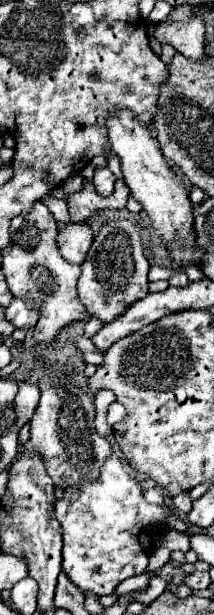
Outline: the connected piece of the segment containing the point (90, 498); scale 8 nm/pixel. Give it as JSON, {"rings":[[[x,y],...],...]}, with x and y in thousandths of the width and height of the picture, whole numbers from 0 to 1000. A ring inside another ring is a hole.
{"rings":[[[528,733],[509,750],[491,750],[463,782],[388,789],[388,795],[304,798],[294,811],[257,818],[257,837],[294,857],[294,932],[360,951],[379,961],[472,967],[519,967],[565,945],[621,935],[659,935],[687,928],[687,902],[696,889],[715,889],[724,870],[752,863],[752,847],[808,837],[808,828],[762,821],[696,821],[668,808],[668,798],[621,776],[612,759],[565,743],[556,733]]]}

